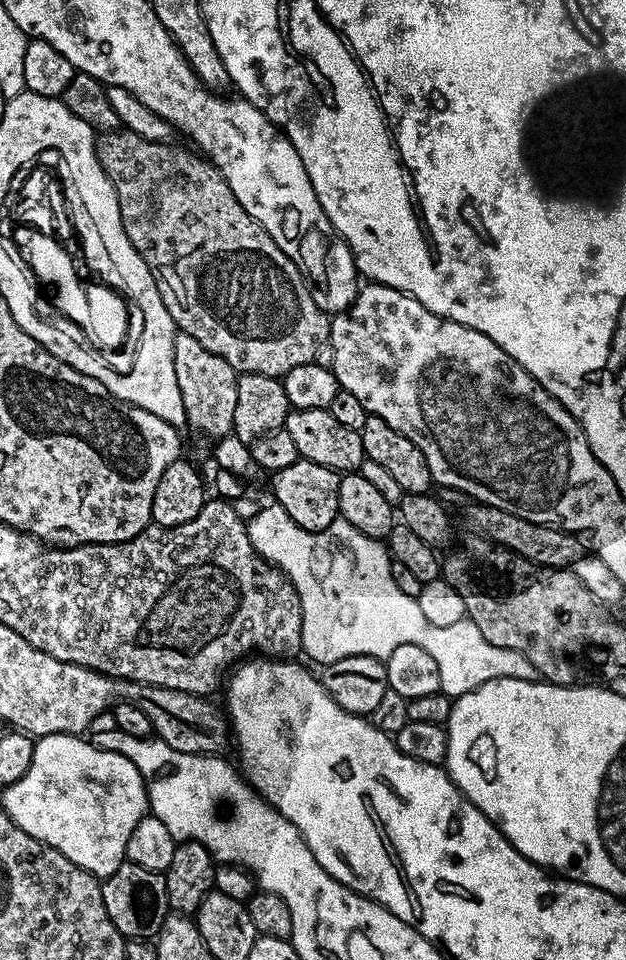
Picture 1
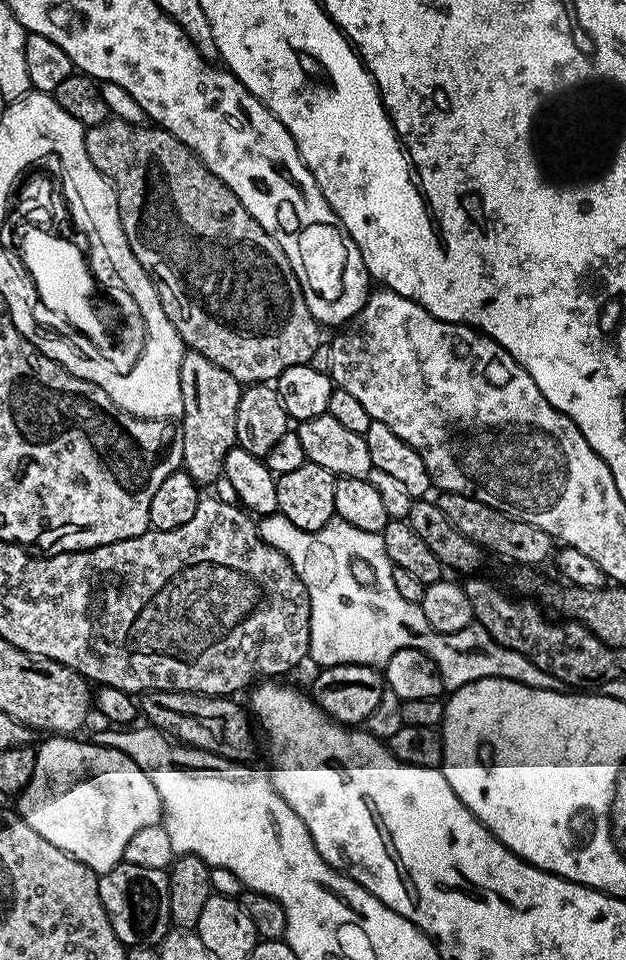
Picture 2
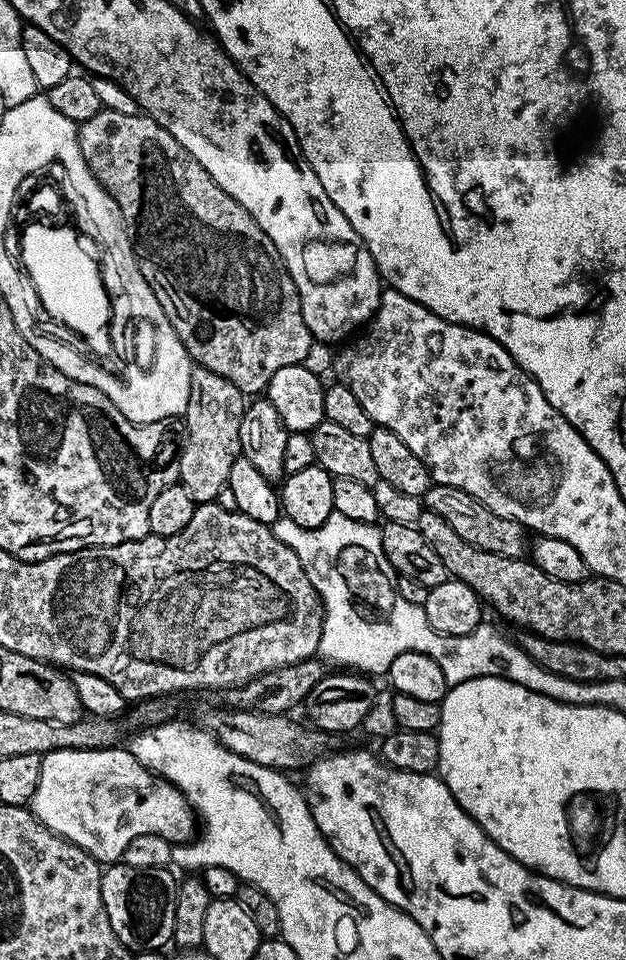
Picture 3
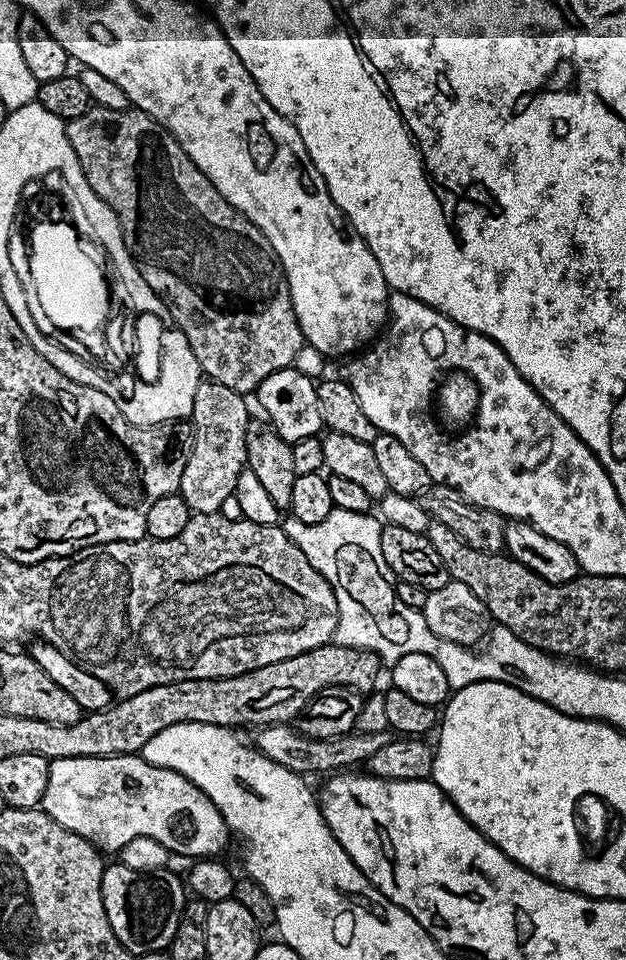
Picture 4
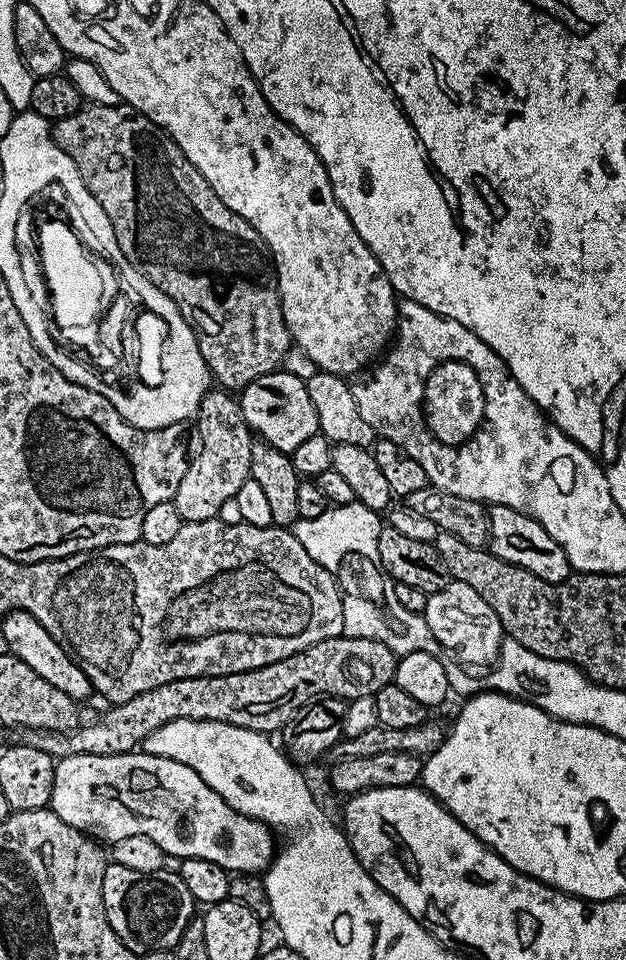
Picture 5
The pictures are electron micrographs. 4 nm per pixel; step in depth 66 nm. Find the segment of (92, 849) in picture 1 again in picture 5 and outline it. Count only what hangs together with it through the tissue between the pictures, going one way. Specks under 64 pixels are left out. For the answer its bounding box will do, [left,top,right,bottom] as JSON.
[50,750,274,874]

